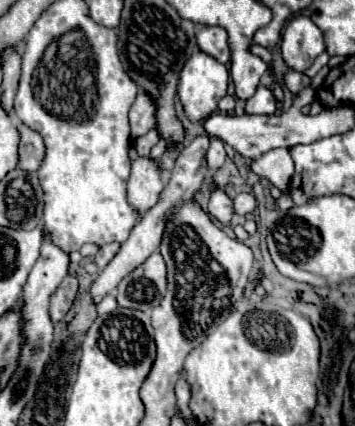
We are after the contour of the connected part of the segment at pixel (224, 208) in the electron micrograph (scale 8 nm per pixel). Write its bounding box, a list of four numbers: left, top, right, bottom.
[208,189,234,223]

